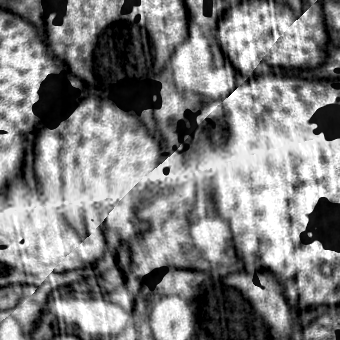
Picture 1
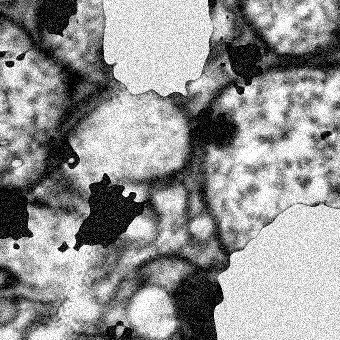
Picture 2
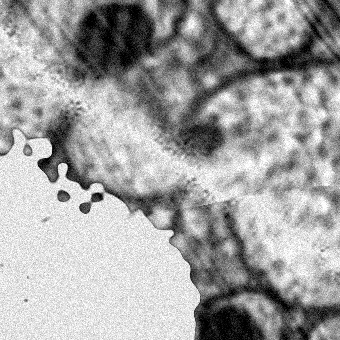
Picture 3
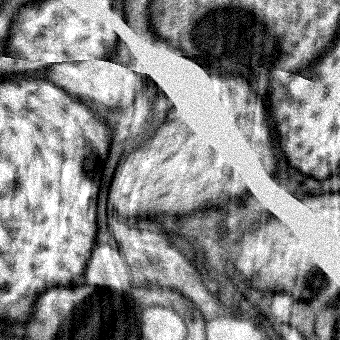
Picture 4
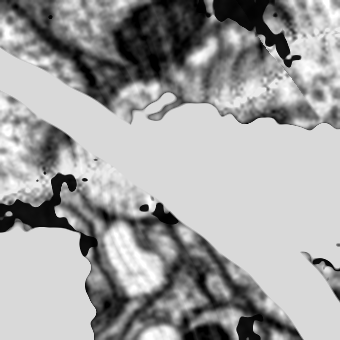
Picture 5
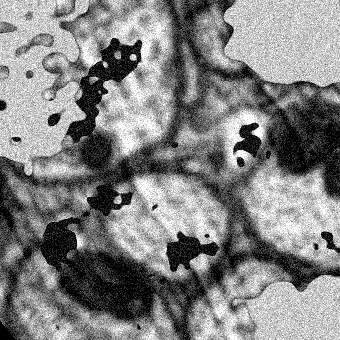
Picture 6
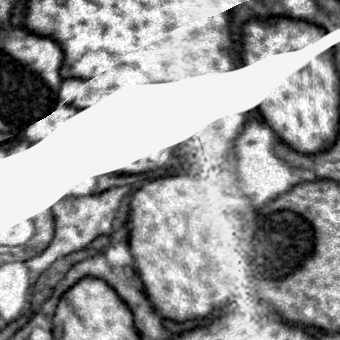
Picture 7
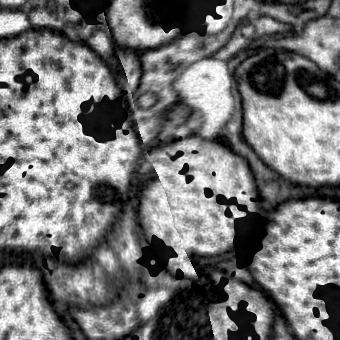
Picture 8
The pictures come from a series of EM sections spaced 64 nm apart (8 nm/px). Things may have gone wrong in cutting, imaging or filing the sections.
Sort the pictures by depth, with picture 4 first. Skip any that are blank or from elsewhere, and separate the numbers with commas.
4, 7, 1, 2, 3, 5, 8, 6

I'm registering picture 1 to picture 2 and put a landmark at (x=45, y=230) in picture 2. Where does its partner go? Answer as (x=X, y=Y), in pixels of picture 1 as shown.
(x=42, y=225)

